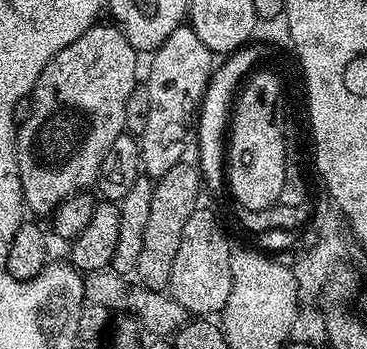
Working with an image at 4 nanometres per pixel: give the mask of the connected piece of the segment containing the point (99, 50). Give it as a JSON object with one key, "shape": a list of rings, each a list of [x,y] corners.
{"shape":[[[97,24],[91,26],[82,36],[78,36],[78,40],[74,40],[74,44],[62,48],[62,52],[58,52],[58,56],[54,56],[54,60],[50,60],[50,64],[46,64],[42,68],[42,72],[36,81],[36,86],[30,95],[32,107],[28,110],[28,119],[25,122],[23,119],[16,131],[18,176],[22,180],[22,192],[24,193],[22,202],[23,205],[28,205],[34,213],[44,214],[44,216],[51,215],[52,211],[56,207],[61,206],[70,195],[87,191],[95,183],[98,176],[98,168],[102,164],[102,156],[106,156],[110,144],[114,144],[114,140],[118,140],[118,136],[125,133],[126,100],[130,100],[130,92],[138,84],[138,78],[136,78],[136,58],[138,58],[137,50],[130,44],[130,40],[126,40],[126,36],[122,33],[119,26],[115,24],[109,24],[109,26]]]}

